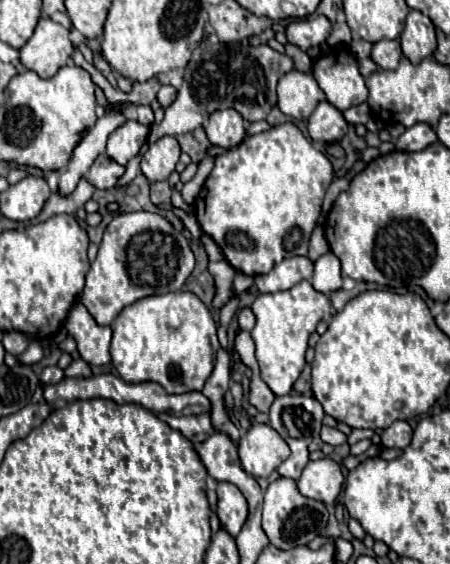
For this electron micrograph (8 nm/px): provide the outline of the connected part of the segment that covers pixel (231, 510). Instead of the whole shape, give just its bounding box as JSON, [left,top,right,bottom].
[217,482,247,538]

